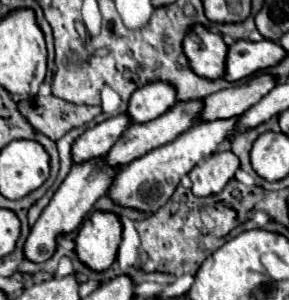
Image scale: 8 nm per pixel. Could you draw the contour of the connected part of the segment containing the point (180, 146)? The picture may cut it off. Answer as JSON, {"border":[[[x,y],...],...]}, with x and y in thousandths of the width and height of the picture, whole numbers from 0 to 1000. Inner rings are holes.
{"border":[[[817,390],[775,397],[775,403],[727,403],[727,410],[685,410],[678,423],[657,423],[637,437],[637,450],[616,450],[595,477],[547,490],[519,503],[512,517],[457,537],[443,557],[415,563],[401,590],[388,597],[381,630],[367,650],[388,663],[394,683],[471,697],[491,710],[540,710],[561,683],[581,677],[595,657],[616,603],[630,583],[664,570],[671,550],[685,550],[699,530],[727,523],[754,497],[768,497],[775,470],[803,450],[817,417]]]}

